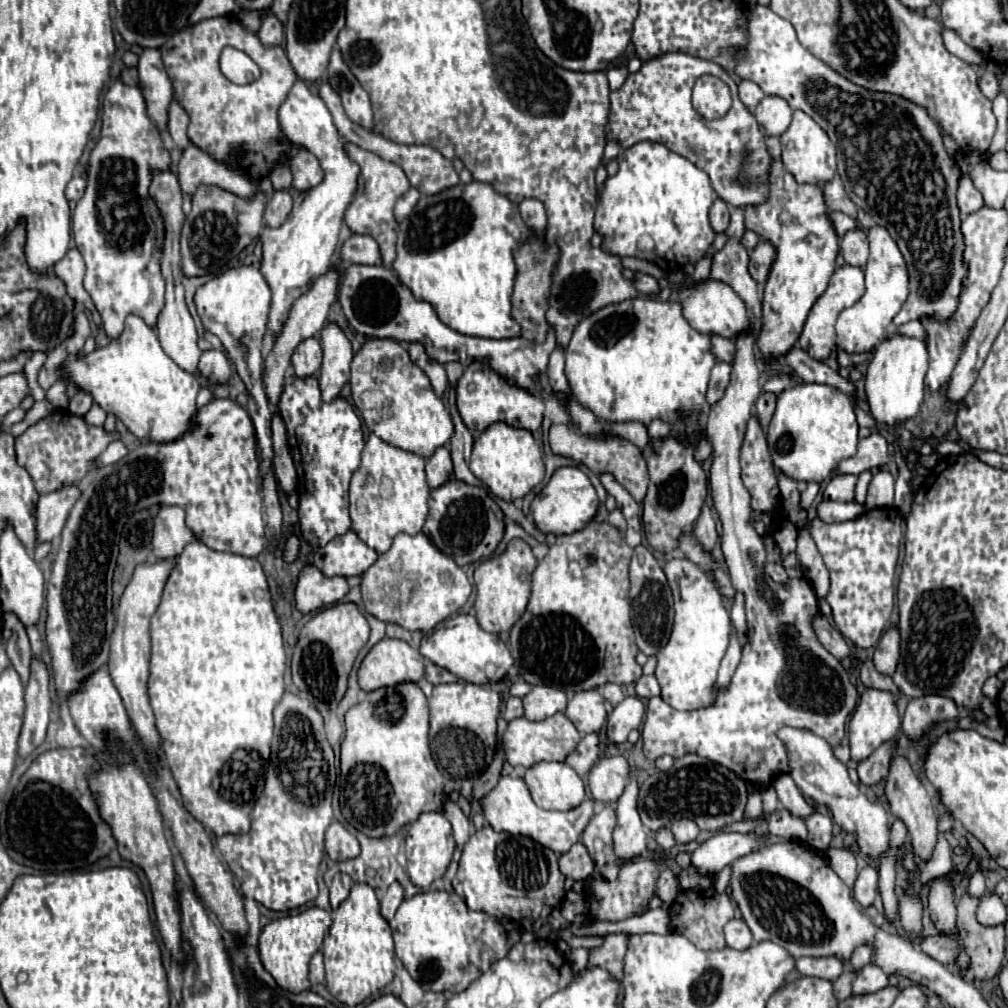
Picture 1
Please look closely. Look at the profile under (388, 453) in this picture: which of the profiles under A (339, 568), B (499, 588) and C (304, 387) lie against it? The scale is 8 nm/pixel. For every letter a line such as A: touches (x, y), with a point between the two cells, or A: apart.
A: touches (363, 541)
B: apart
C: touches (350, 481)

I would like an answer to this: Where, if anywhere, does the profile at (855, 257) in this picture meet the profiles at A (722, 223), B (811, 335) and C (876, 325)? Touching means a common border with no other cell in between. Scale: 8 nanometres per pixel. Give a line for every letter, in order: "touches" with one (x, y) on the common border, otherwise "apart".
A: apart
B: touches (855, 265)
C: touches (868, 248)

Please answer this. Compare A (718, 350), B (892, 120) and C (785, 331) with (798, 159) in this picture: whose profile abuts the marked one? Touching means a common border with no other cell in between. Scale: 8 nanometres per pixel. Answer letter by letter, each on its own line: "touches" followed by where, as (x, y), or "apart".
A: apart
B: touches (825, 133)
C: touches (795, 178)

